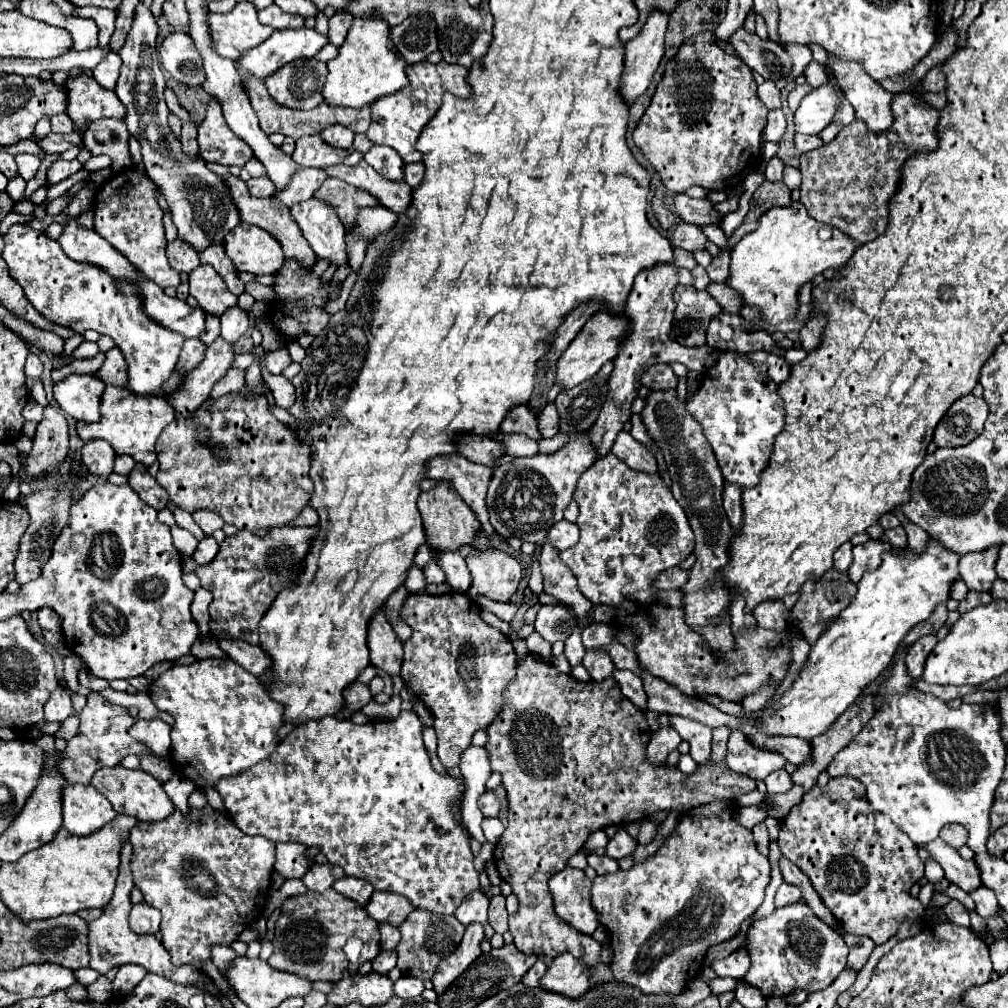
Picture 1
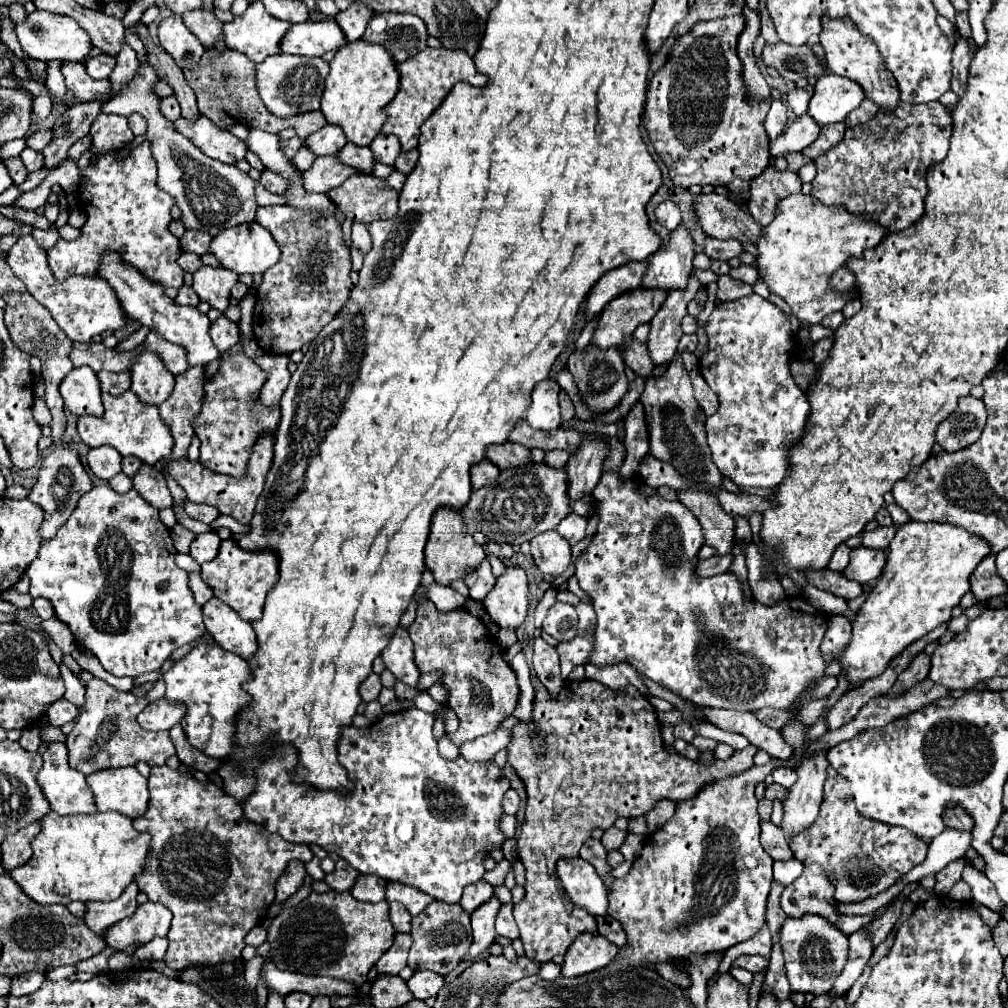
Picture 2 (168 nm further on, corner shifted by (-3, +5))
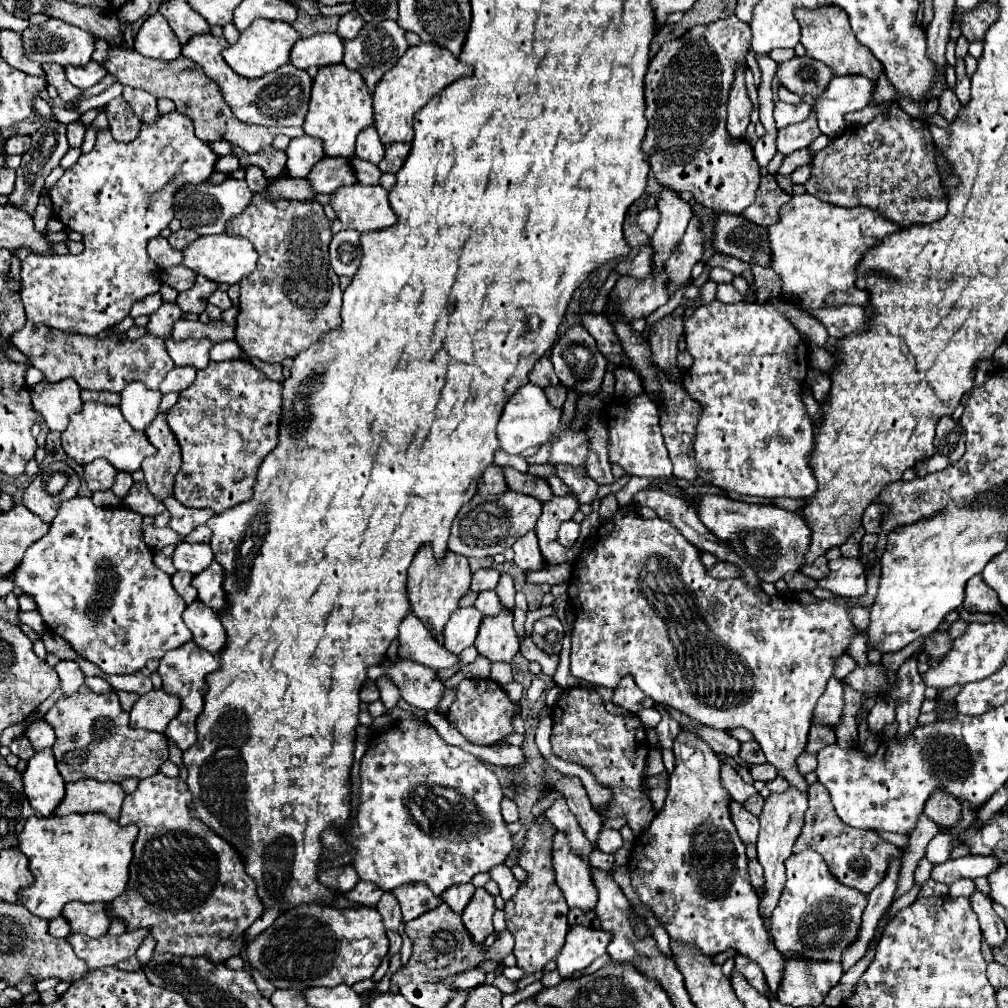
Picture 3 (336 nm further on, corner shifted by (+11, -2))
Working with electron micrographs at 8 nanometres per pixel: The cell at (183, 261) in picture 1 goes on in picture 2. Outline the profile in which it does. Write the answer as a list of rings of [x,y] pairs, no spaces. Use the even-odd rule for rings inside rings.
[[[184,251],[184,253],[180,255],[178,263],[180,263],[180,267],[182,267],[184,271],[188,271],[188,273],[196,273],[196,271],[202,267],[202,259],[200,259],[198,255],[194,255],[194,253],[188,253],[188,251]]]

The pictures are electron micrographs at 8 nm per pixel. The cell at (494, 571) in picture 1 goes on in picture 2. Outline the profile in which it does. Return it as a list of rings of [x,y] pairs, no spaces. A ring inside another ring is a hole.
[[[508,567],[484,599],[486,613],[500,629],[518,629],[528,613],[528,581],[522,567]]]

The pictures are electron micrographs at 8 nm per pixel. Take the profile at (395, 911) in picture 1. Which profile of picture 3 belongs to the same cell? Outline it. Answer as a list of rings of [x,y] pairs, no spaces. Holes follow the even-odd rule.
[[[406,884],[406,886],[398,886],[390,892],[400,902],[404,922],[418,918],[420,914],[436,908],[442,902],[430,894],[430,888],[426,888],[426,884]]]

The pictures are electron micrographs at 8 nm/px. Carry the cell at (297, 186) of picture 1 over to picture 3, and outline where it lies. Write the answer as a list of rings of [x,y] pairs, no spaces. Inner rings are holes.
[[[324,156],[306,176],[306,180],[310,180],[310,188],[314,188],[316,194],[332,194],[340,186],[356,184],[356,178],[346,162],[346,158]]]

